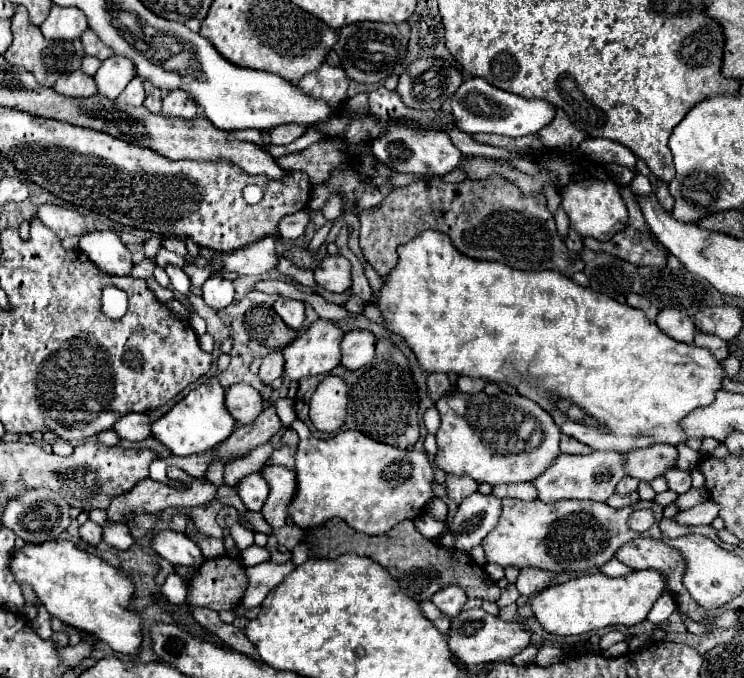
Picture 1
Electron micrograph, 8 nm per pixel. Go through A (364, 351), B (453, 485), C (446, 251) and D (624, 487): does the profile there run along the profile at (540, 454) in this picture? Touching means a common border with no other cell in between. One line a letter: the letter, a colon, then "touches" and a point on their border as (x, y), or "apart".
A: apart
B: touches (465, 475)
C: touches (543, 409)
D: apart

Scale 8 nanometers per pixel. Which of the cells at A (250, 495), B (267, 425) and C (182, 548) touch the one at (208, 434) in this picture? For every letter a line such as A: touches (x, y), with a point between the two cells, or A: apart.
A: apart
B: touches (227, 438)
C: apart

